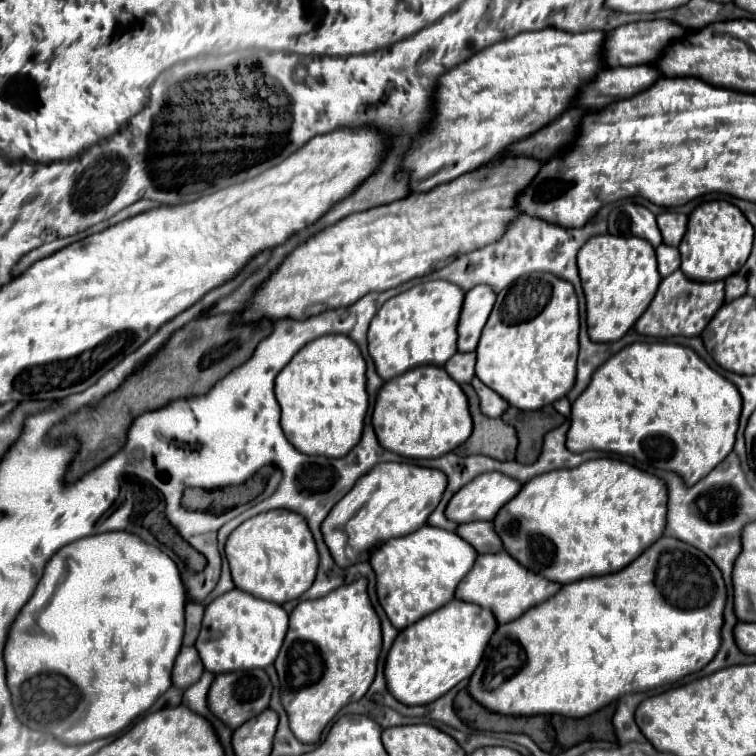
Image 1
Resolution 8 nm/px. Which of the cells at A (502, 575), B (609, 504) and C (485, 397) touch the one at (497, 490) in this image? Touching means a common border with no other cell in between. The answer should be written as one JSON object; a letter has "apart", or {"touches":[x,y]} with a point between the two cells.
{"A":"apart","B":{"touches":[507,502]},"C":"apart"}

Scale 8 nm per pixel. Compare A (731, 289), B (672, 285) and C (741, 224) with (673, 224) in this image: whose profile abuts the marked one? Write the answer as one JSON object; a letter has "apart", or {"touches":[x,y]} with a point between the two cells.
{"A":"apart","B":"apart","C":{"touches":[685,231]}}

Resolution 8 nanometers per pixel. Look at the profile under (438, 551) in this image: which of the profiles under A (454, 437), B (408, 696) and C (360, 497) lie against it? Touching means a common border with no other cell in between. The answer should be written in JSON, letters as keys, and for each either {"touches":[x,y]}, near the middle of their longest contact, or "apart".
{"A":"apart","B":{"touches":[424,615]},"C":{"touches":[393,538]}}

